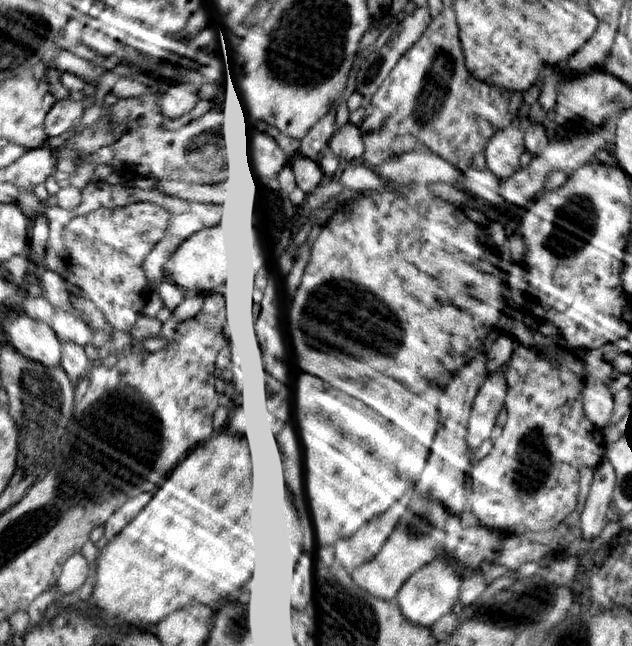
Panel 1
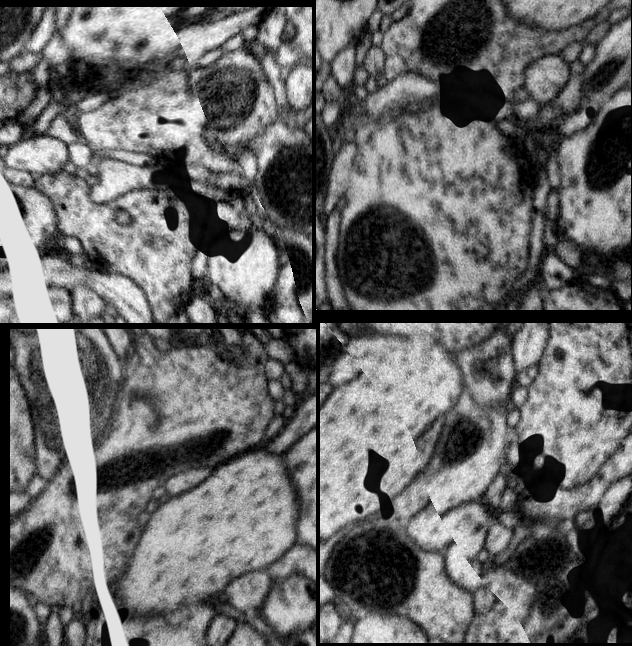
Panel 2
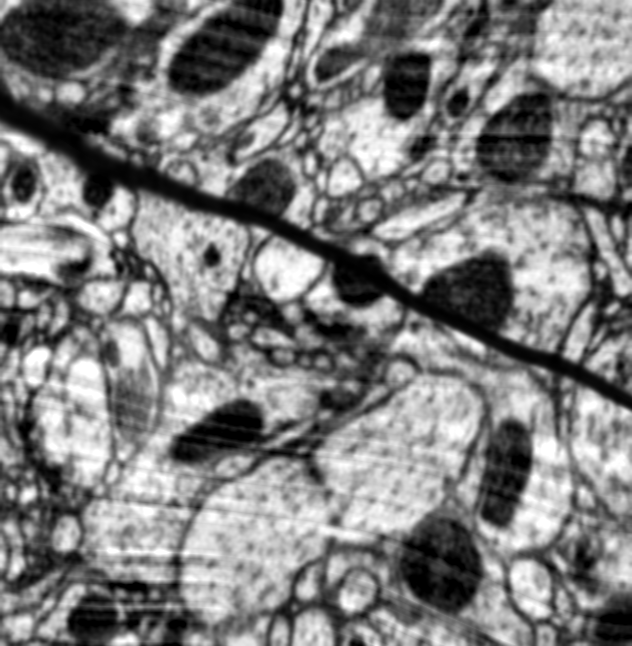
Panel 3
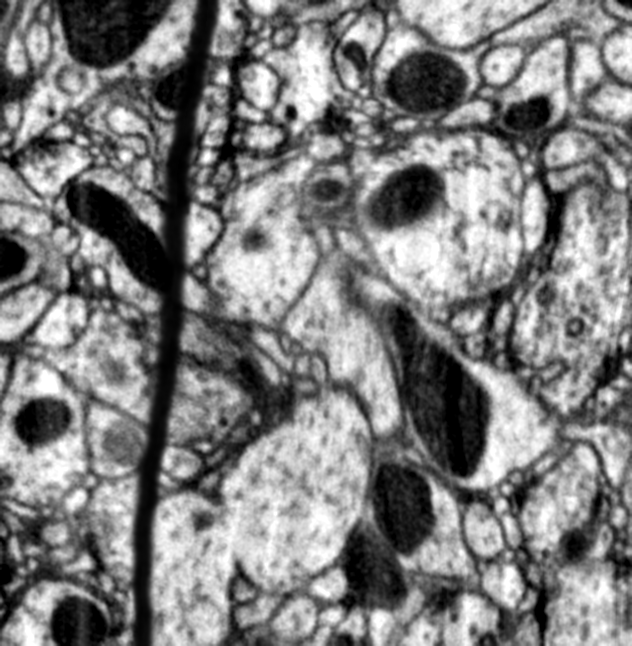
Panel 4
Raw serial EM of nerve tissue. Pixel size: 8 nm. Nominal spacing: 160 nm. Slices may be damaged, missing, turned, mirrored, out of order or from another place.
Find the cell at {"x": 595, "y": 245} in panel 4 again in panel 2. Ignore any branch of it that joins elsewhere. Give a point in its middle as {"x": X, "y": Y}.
{"x": 578, "y": 411}

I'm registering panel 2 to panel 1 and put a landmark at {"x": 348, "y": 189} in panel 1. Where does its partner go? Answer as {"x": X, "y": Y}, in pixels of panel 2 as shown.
{"x": 374, "y": 96}

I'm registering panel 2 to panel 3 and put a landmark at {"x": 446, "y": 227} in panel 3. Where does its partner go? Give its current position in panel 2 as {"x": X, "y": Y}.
{"x": 387, "y": 140}

